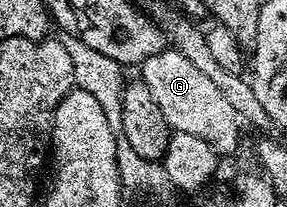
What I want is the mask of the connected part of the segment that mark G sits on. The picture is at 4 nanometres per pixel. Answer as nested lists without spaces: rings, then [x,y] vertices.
[[[174,49],[158,51],[144,59],[141,64],[141,78],[143,84],[153,93],[153,101],[161,105],[161,113],[165,117],[168,128],[172,132],[191,133],[194,137],[203,138],[204,141],[220,156],[227,155],[239,143],[240,120],[235,114],[233,105],[229,105],[225,93],[192,65],[186,57]]]

